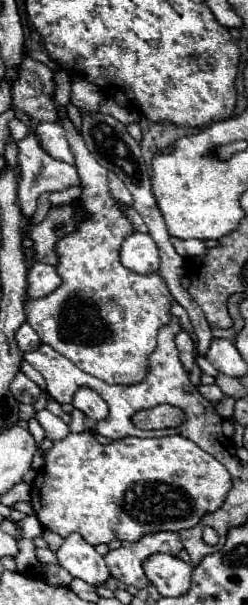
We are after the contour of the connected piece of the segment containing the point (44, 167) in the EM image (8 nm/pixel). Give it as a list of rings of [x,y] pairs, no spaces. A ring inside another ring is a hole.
[[[29,134],[27,138],[17,142],[17,162],[19,162],[19,172],[21,172],[21,180],[19,180],[19,190],[17,190],[17,198],[19,198],[19,208],[21,214],[25,216],[25,220],[29,220],[35,214],[35,206],[37,206],[37,198],[41,192],[53,192],[53,190],[65,190],[69,186],[79,186],[79,176],[77,176],[77,168],[69,166],[65,162],[53,160],[49,158],[49,154],[45,154],[39,148],[39,142],[35,138],[35,134]]]

